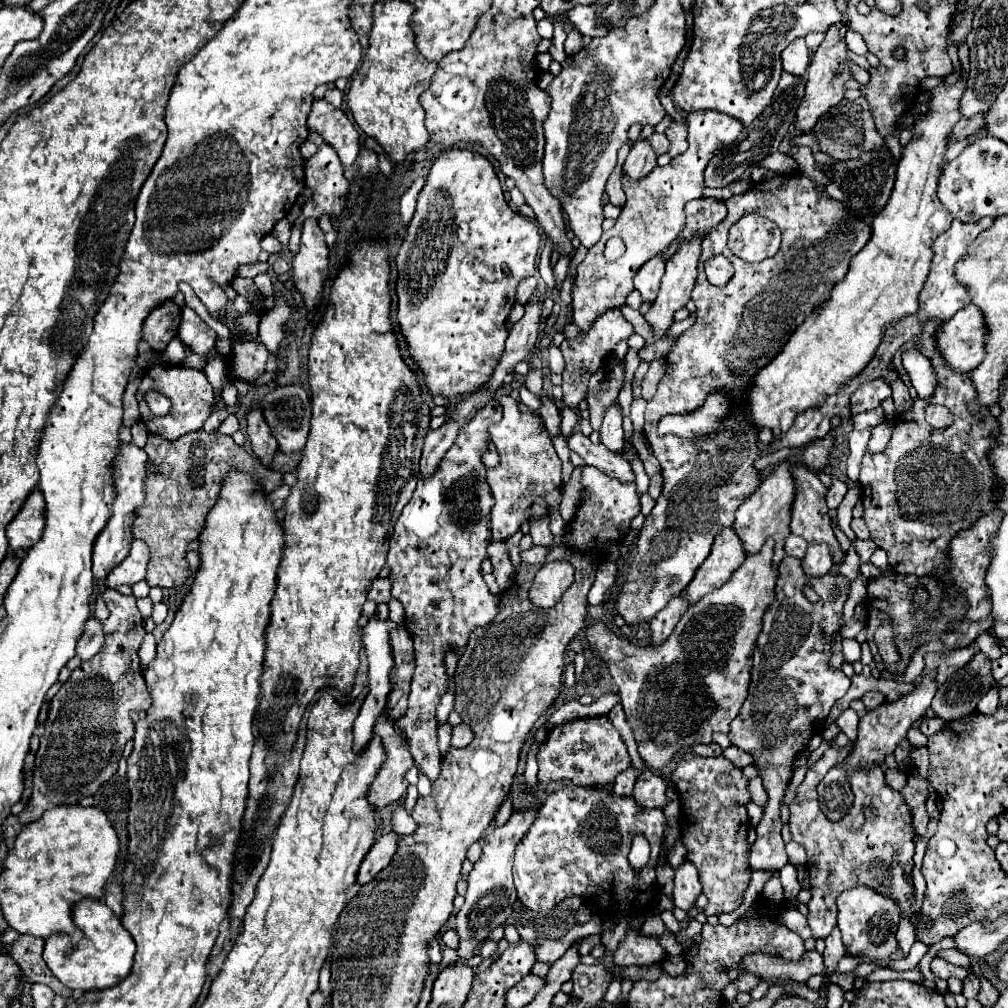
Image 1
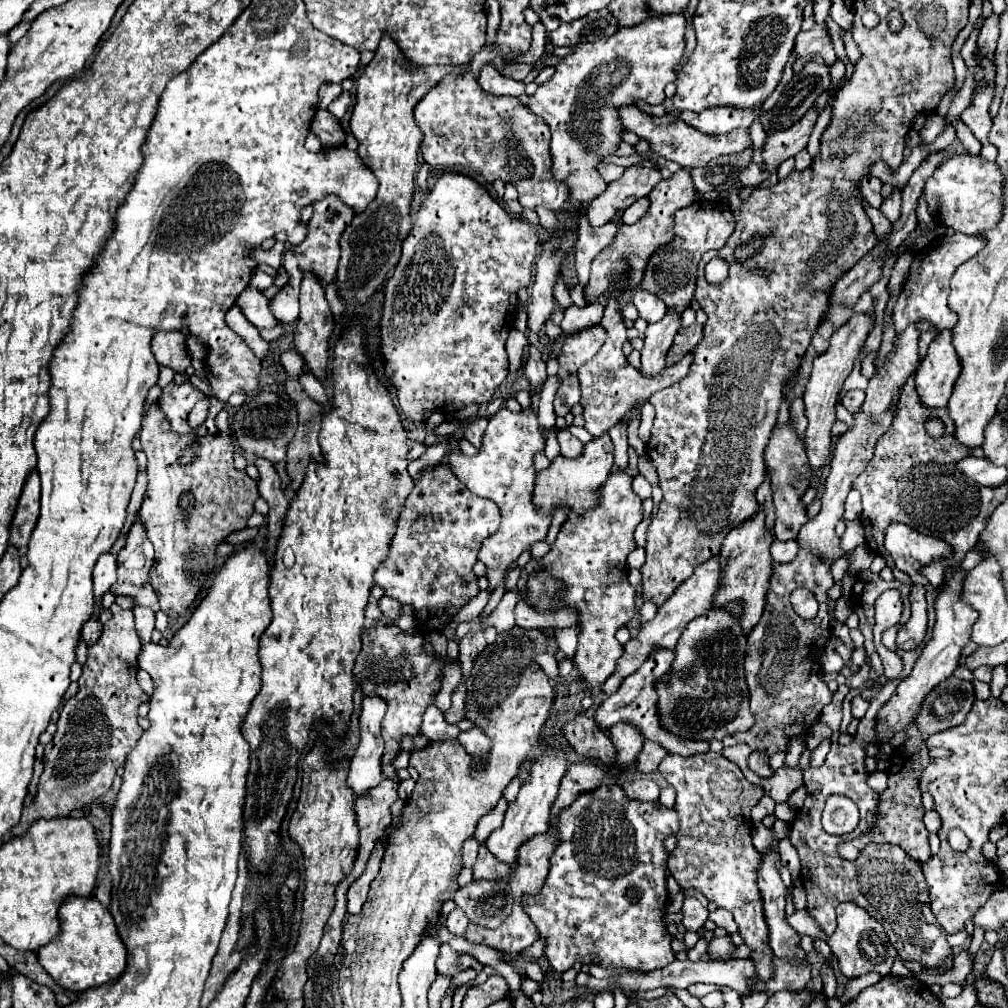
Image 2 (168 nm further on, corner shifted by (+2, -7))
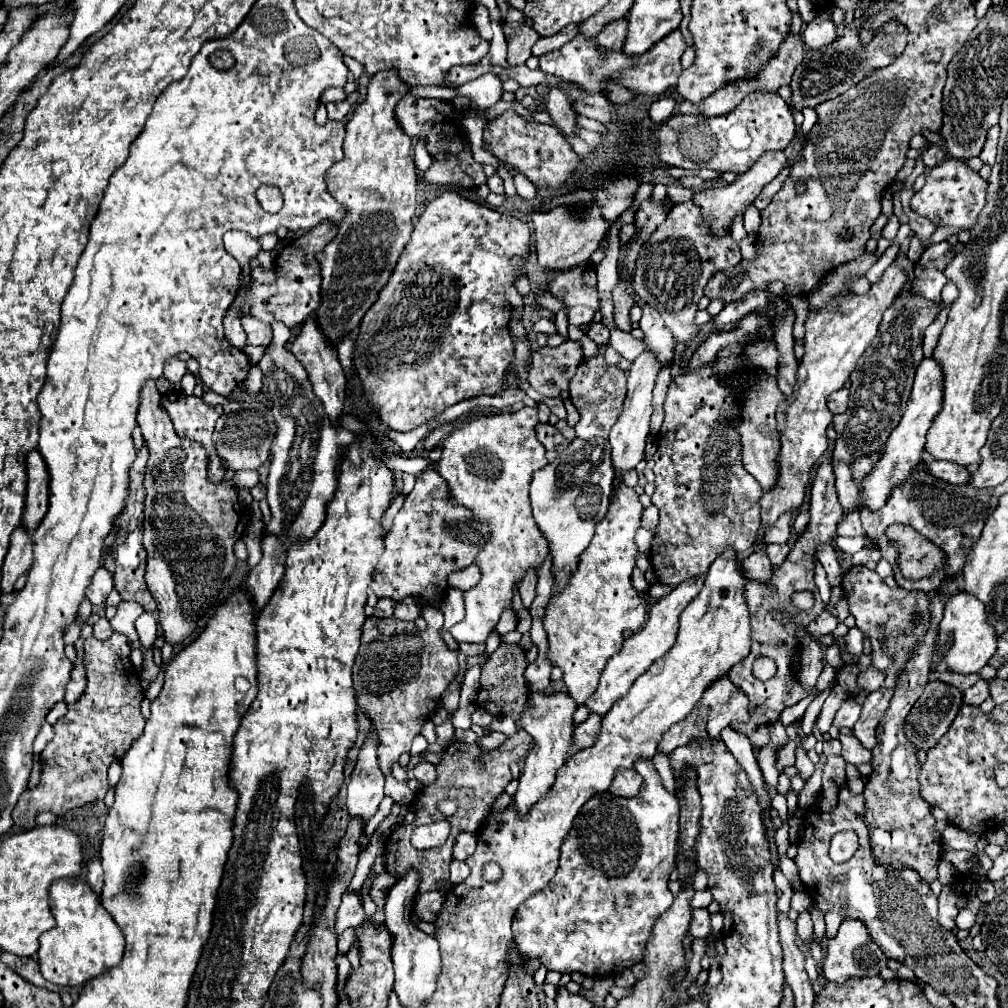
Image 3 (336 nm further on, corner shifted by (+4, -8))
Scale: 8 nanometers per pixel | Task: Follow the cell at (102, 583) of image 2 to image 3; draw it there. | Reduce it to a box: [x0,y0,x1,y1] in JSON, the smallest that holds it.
[86,568,114,606]

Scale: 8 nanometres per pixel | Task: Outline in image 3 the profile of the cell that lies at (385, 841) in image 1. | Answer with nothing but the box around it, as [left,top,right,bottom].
[334,894,366,936]

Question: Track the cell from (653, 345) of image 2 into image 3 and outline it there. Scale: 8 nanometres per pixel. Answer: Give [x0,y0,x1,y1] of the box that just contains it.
[610,352,660,488]

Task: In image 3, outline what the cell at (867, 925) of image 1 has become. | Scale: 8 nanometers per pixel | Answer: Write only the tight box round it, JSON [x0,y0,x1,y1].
[822,918,888,984]

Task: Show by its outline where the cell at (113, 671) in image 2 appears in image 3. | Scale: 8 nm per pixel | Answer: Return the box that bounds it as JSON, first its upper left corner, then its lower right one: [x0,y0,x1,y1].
[12,634,146,828]

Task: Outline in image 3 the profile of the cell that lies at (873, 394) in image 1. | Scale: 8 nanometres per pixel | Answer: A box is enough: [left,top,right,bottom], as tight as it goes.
[828,388,848,414]

